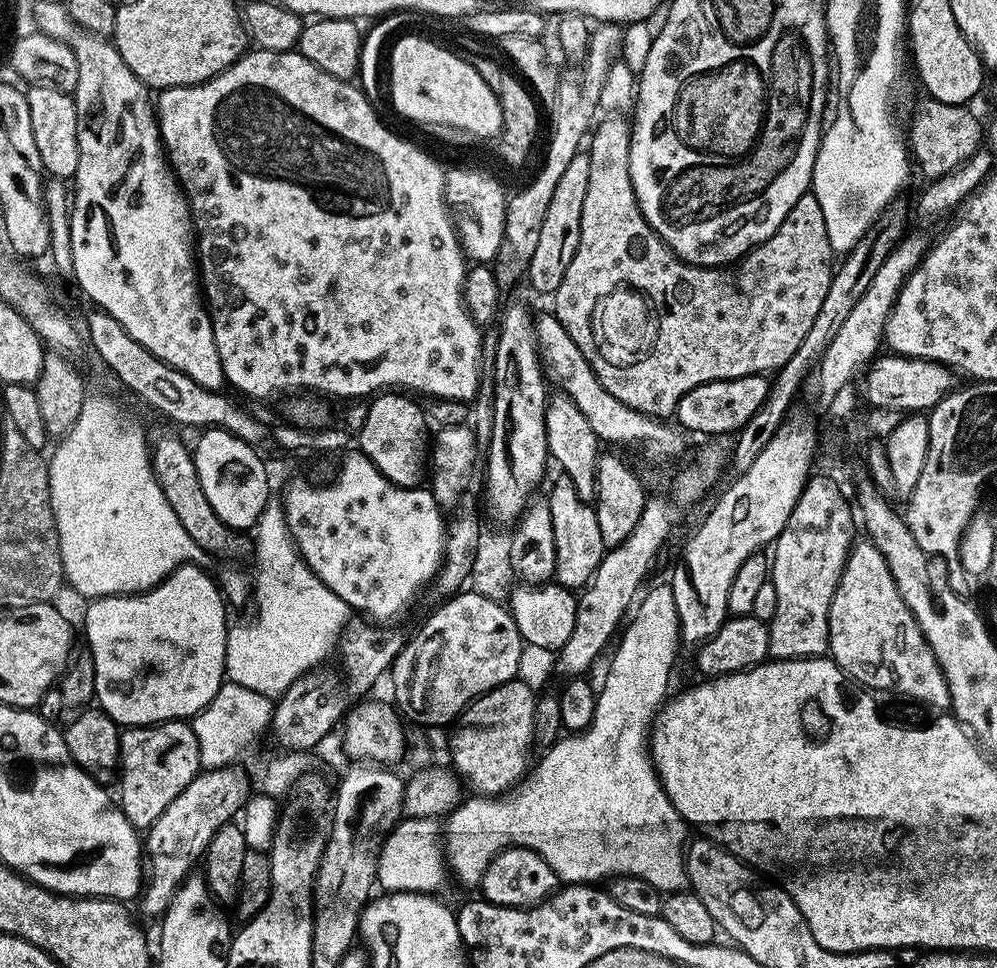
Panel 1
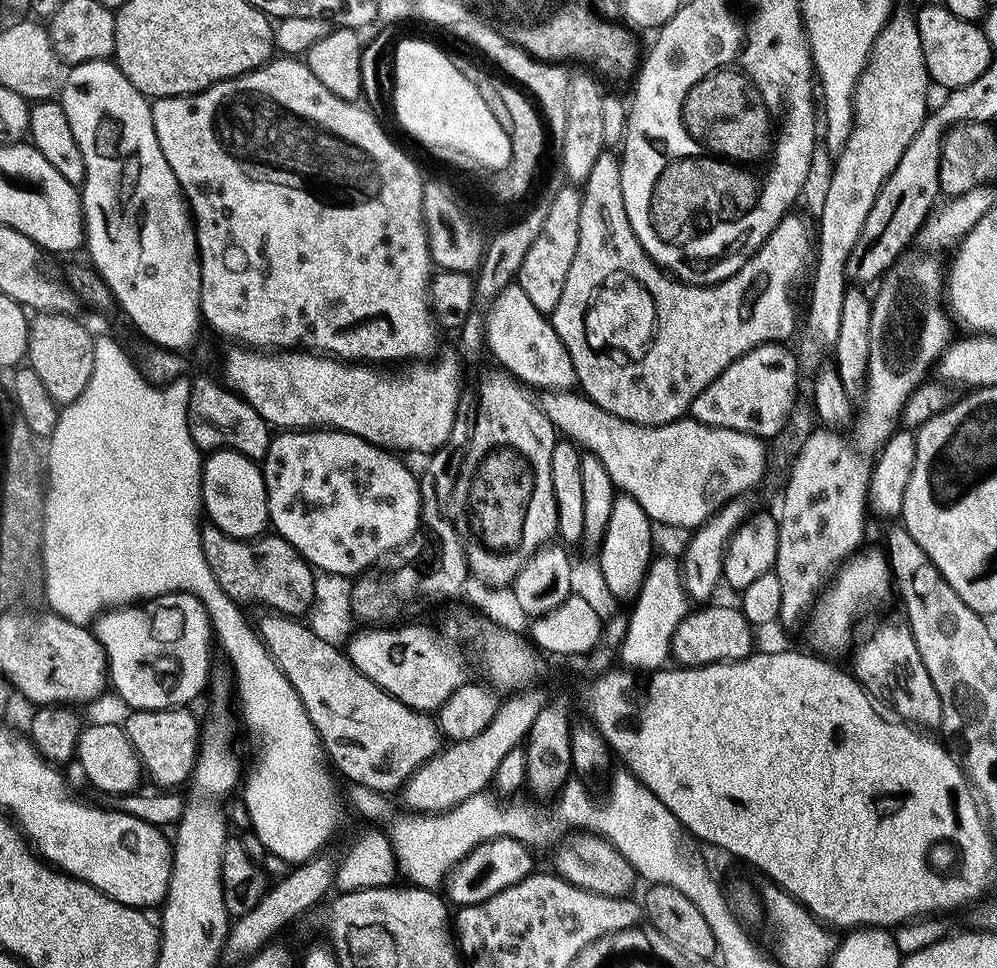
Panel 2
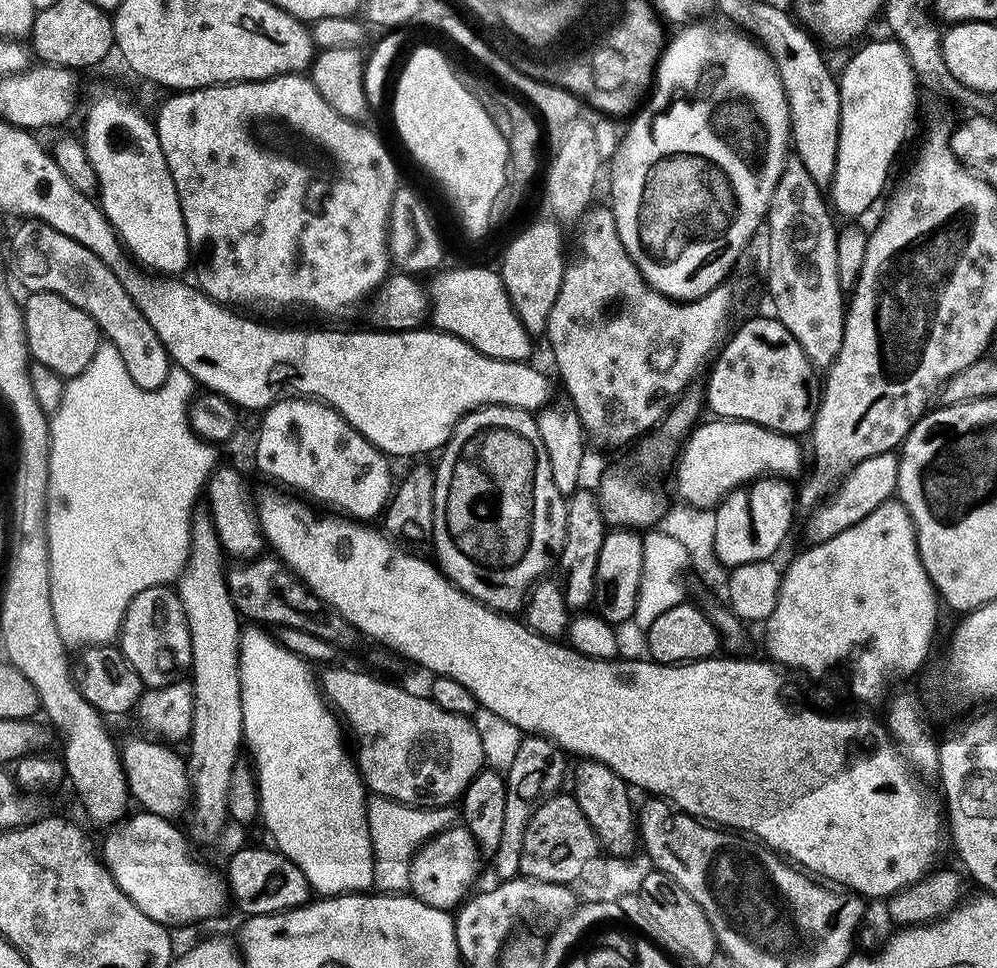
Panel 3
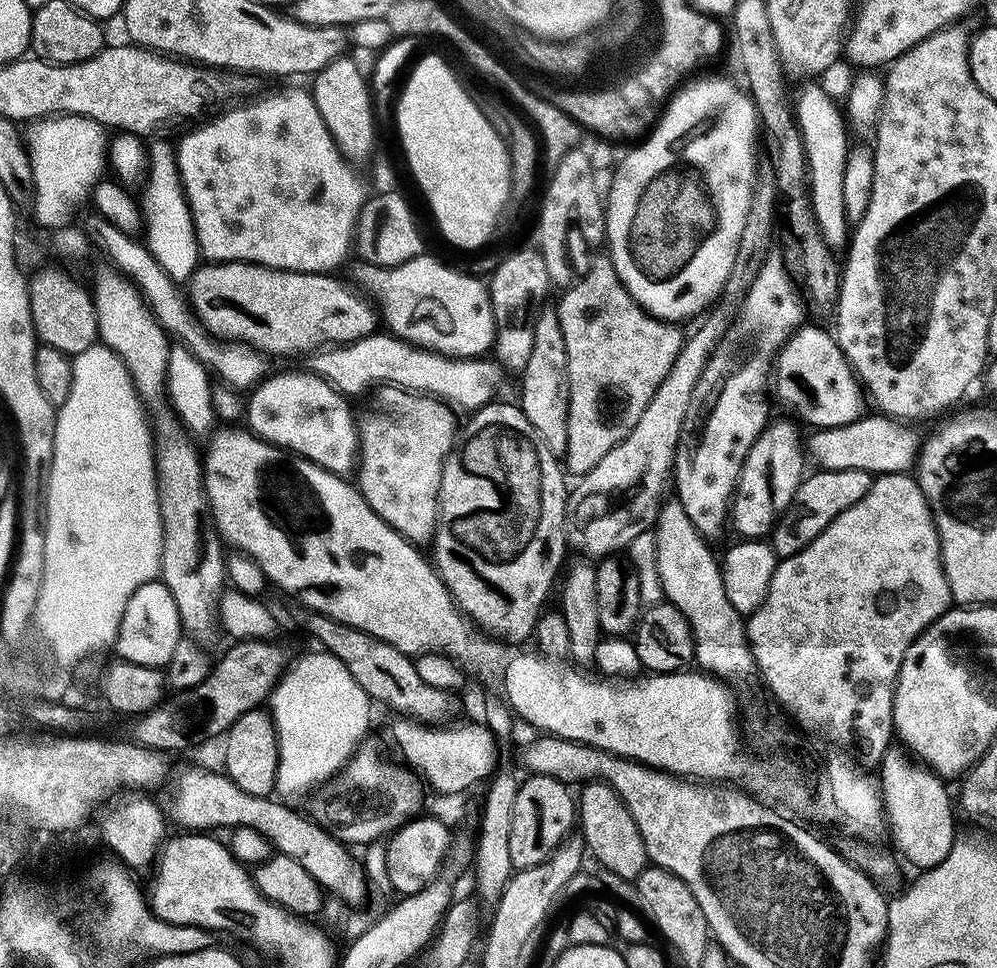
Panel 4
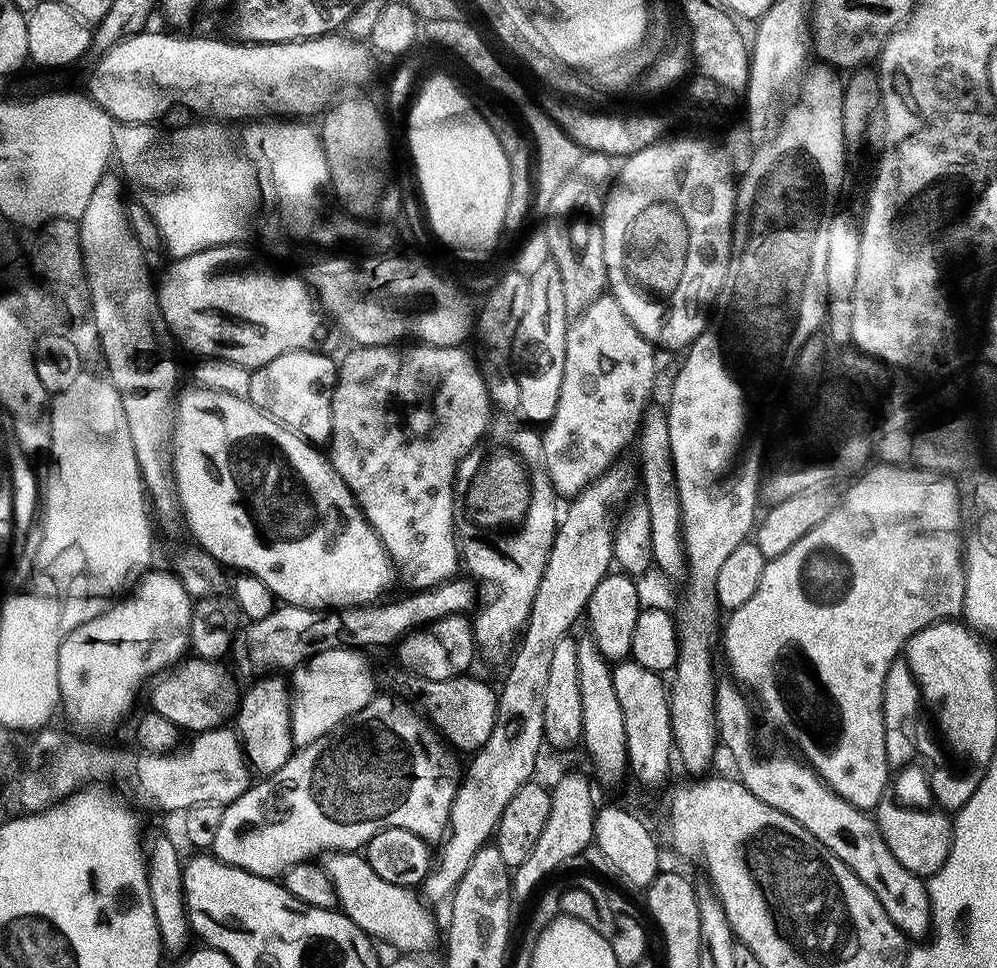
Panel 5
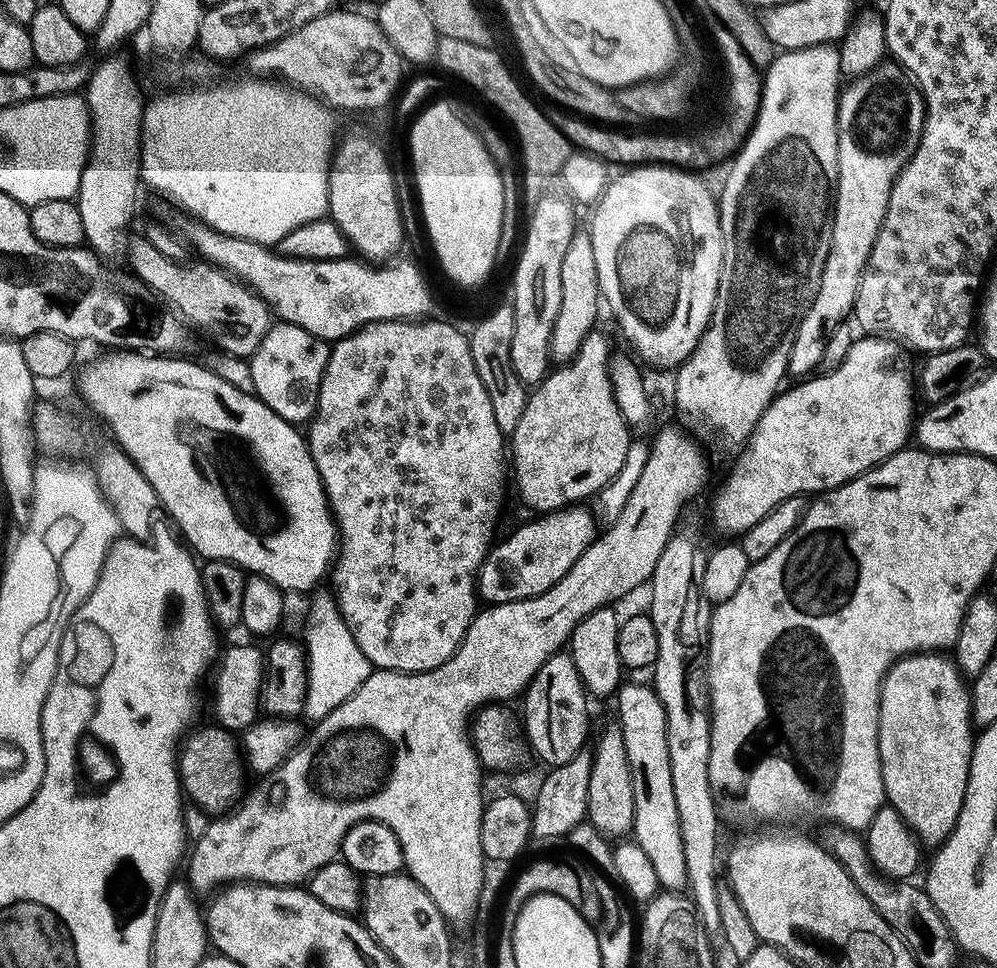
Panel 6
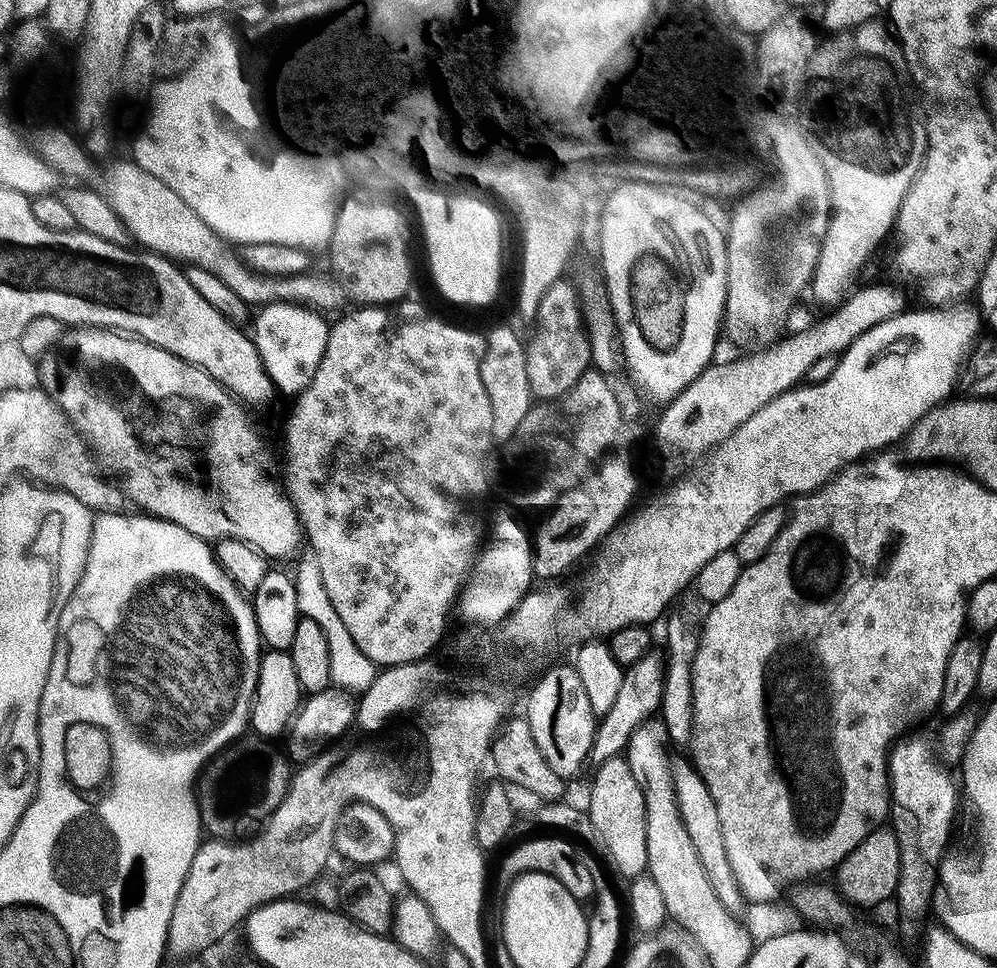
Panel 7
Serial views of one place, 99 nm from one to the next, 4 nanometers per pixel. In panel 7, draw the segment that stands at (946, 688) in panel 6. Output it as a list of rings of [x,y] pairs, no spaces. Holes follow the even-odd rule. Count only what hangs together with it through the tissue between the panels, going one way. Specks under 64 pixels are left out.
[[[912,736],[909,740],[905,738],[897,739],[892,745],[892,751],[888,754],[888,790],[890,793],[890,827],[893,834],[898,838],[898,850],[902,848],[943,848],[946,853],[950,848],[950,838],[952,836],[952,819],[956,816],[956,792],[958,796],[958,784],[952,781],[952,776],[947,767],[941,764],[940,757],[934,754],[934,748],[931,743],[928,744],[920,736]]]

